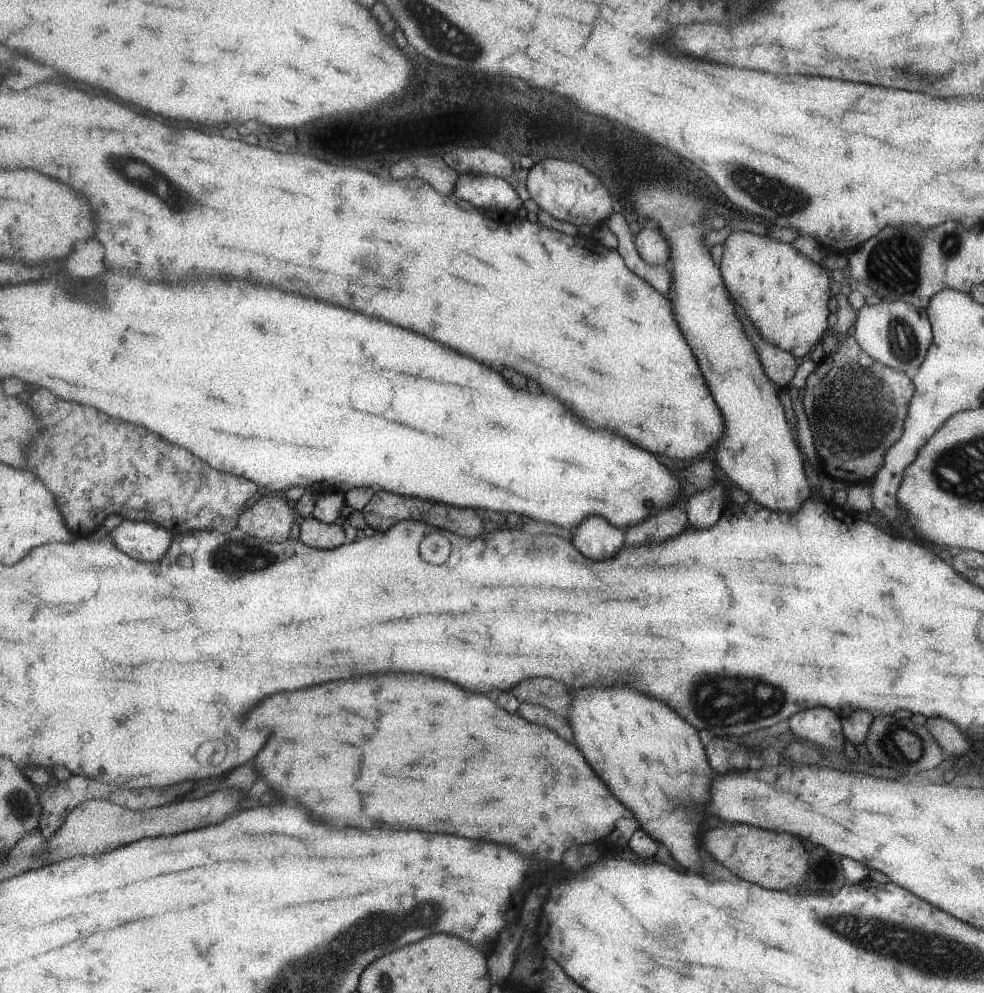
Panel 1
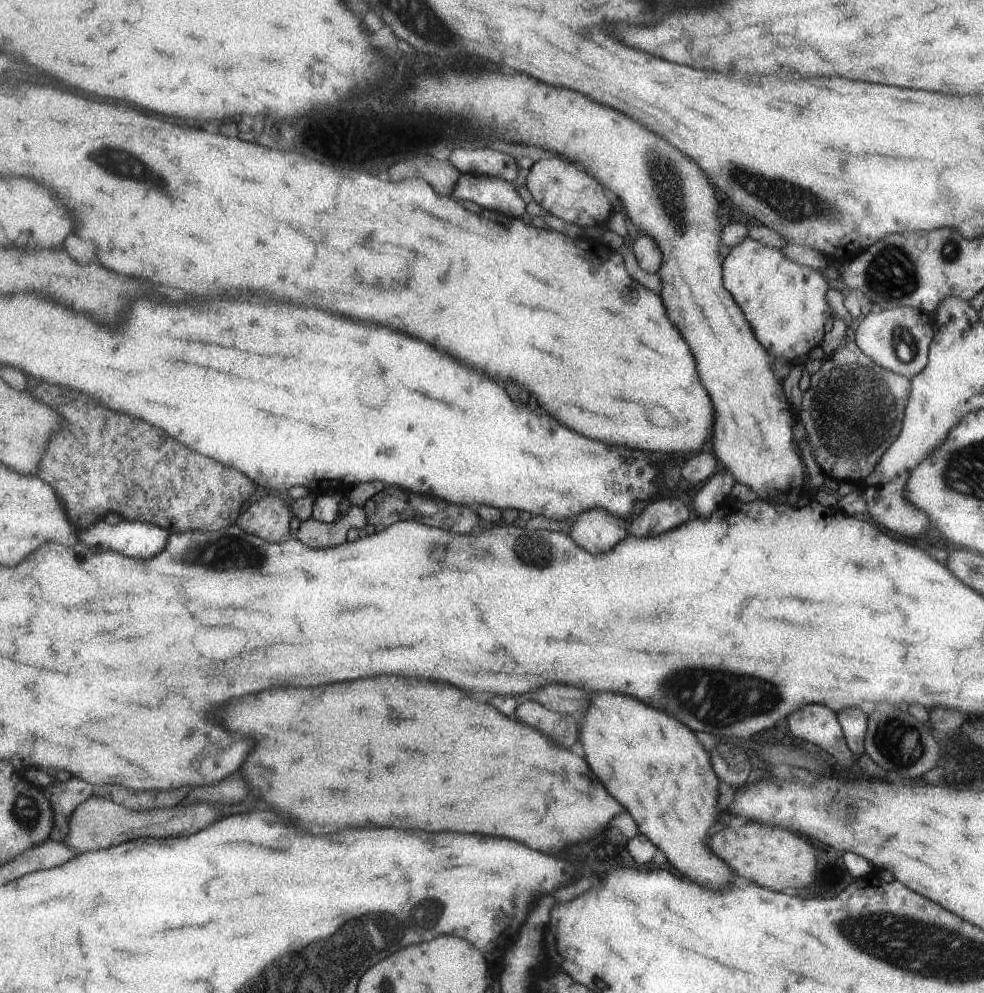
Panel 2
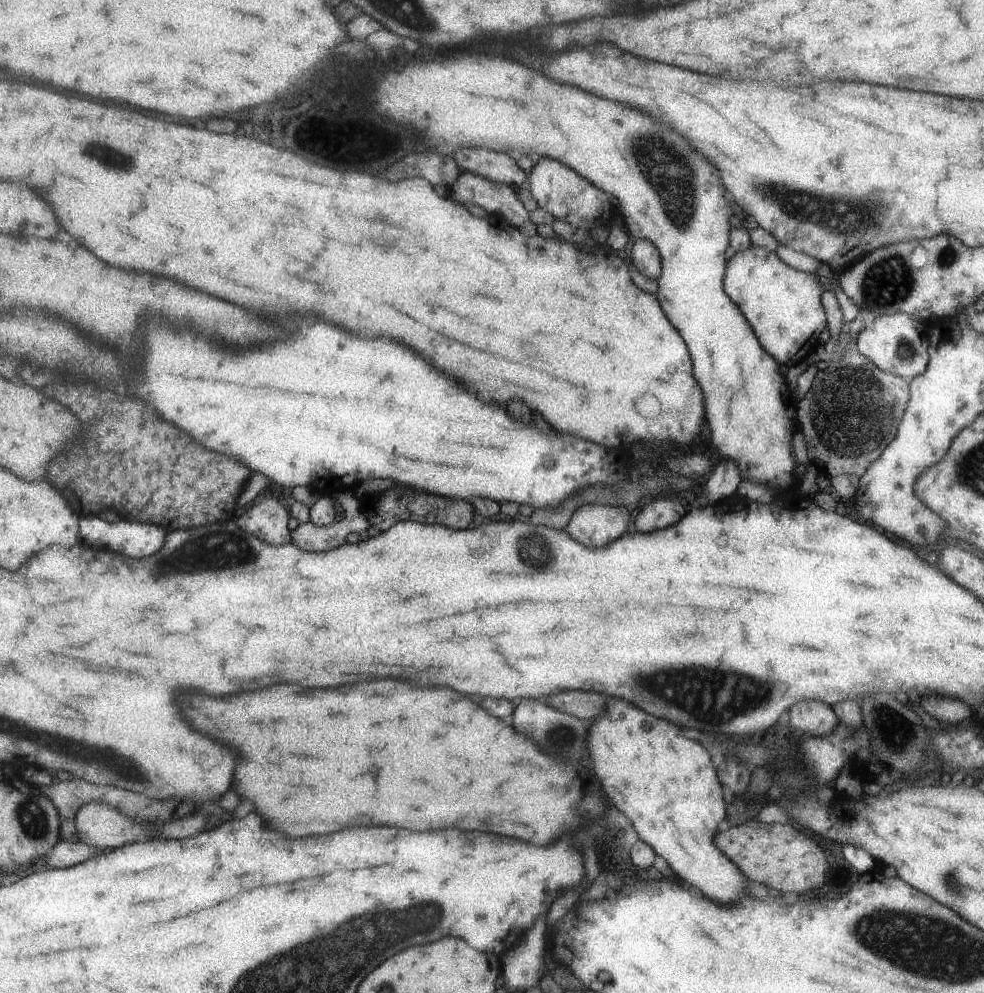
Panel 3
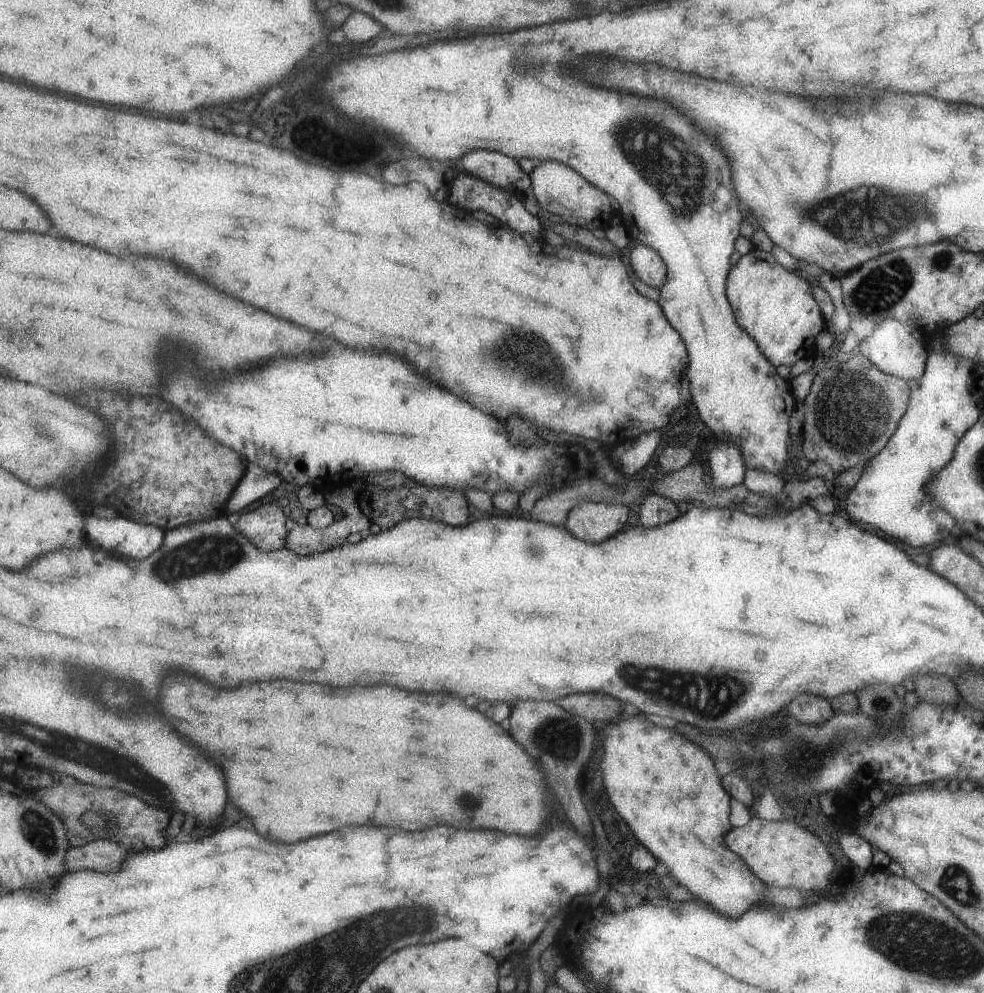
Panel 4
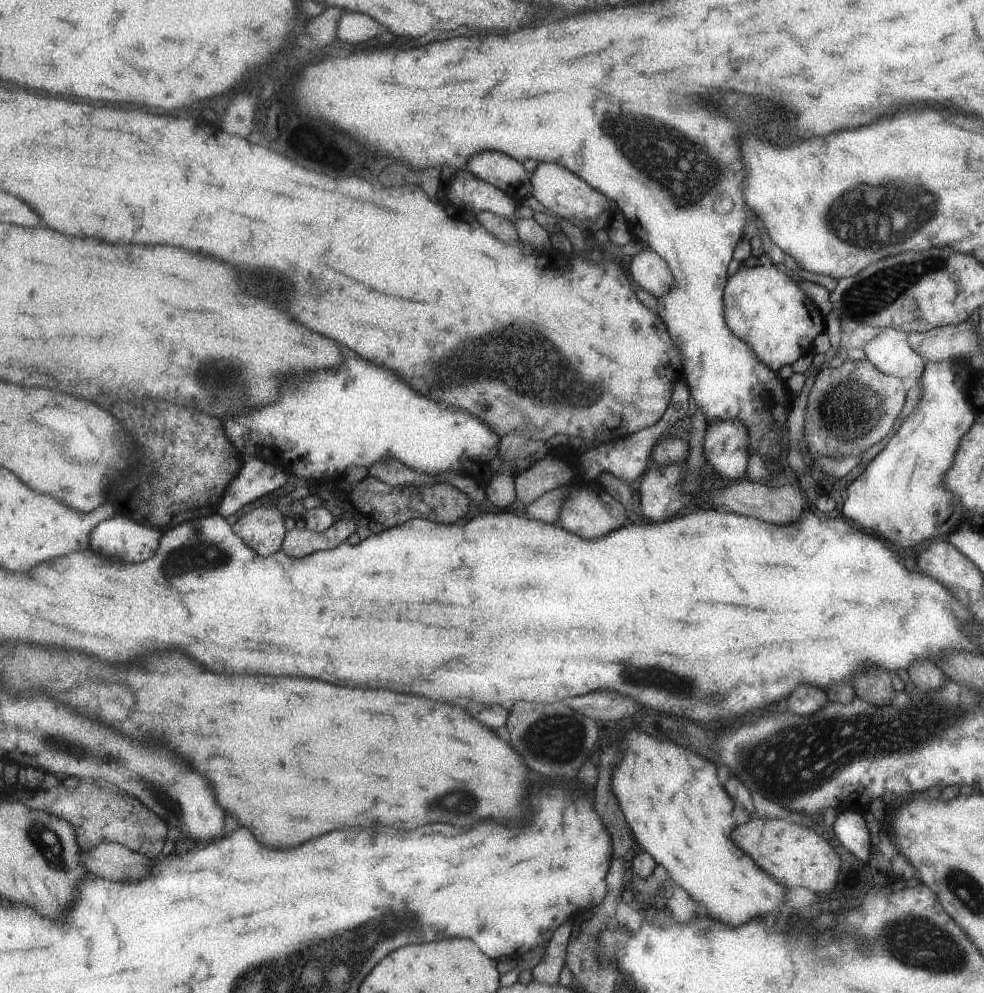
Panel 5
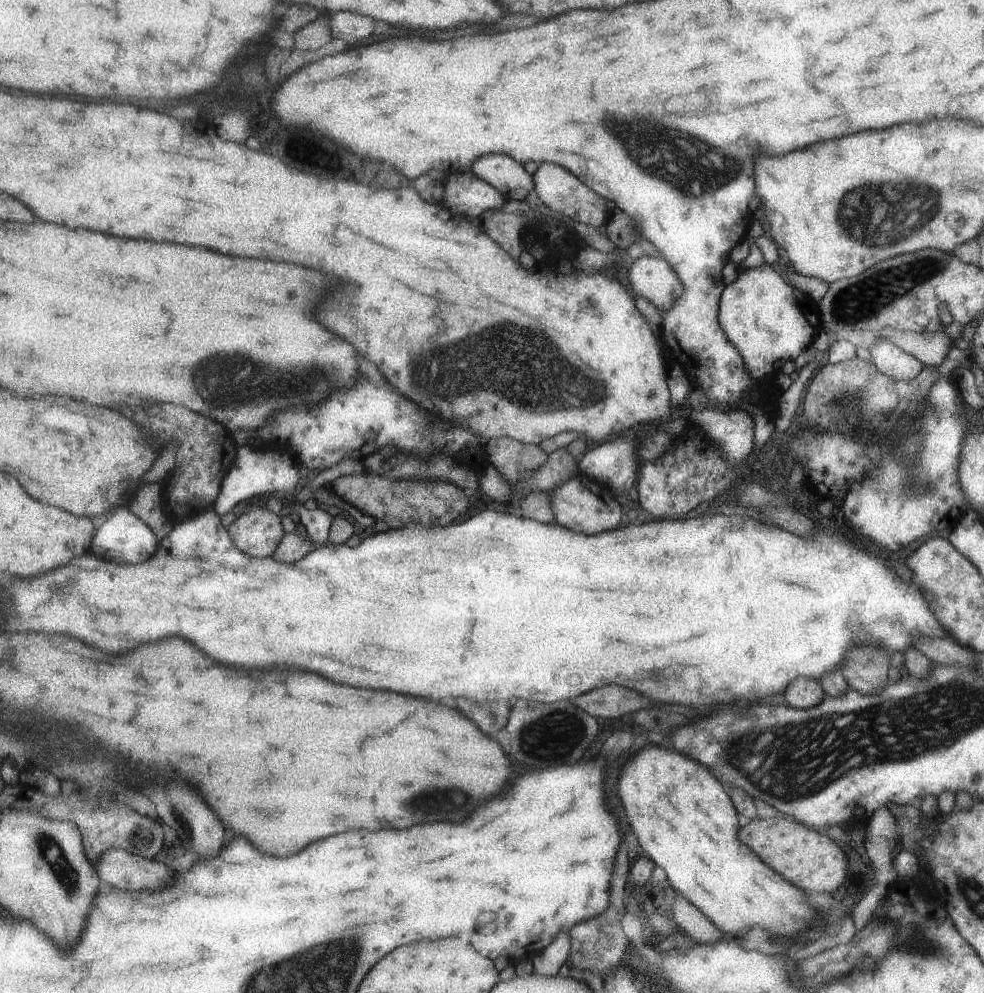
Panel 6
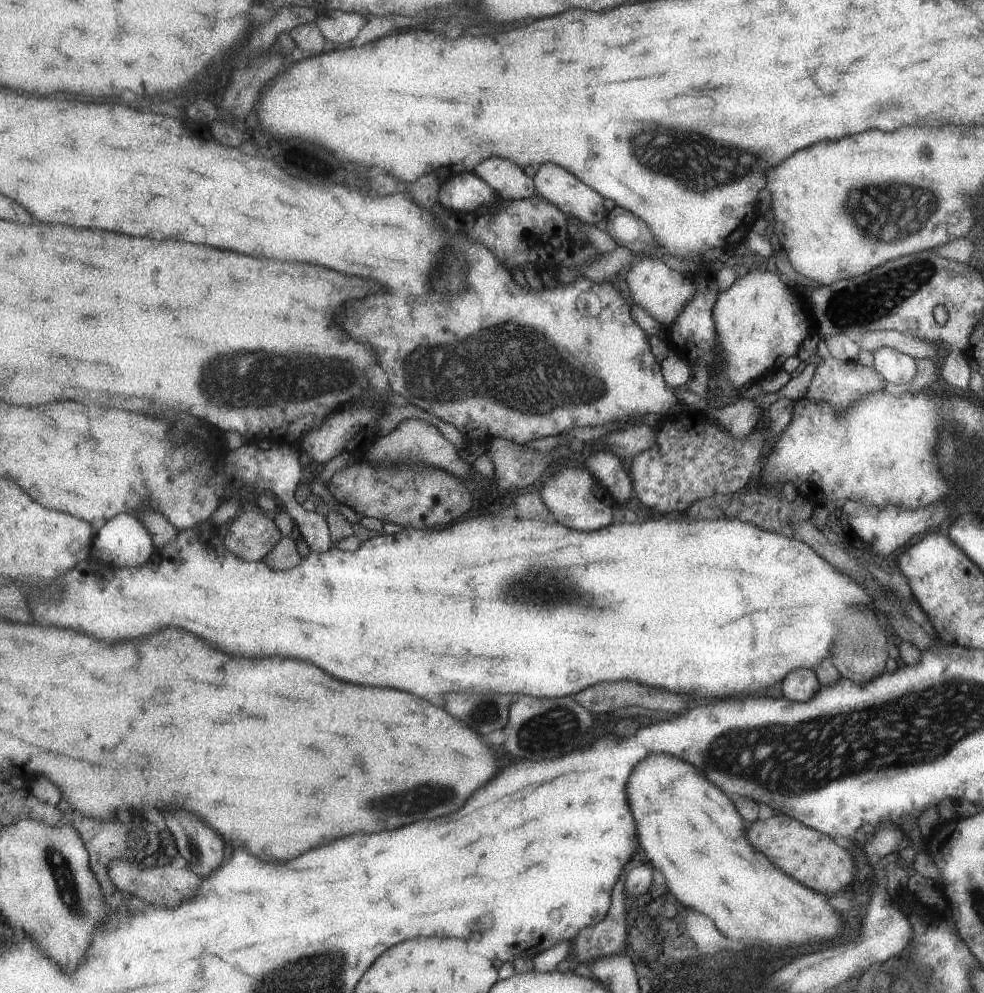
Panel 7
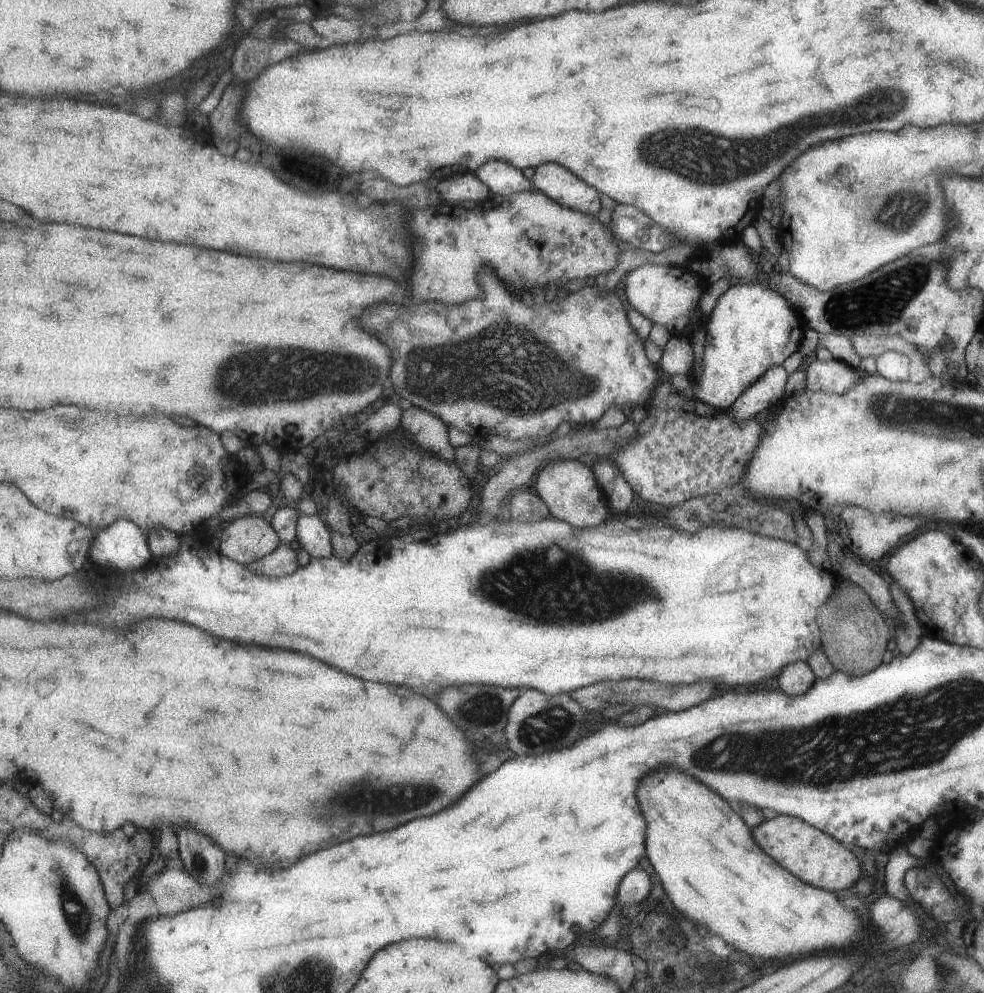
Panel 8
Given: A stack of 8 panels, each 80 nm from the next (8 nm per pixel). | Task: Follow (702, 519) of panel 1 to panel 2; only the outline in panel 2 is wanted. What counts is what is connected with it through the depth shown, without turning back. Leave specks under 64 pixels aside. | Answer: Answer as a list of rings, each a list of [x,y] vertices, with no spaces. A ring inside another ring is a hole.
[[[715,471],[694,495],[692,509],[695,514],[705,518],[724,498],[730,496],[734,484],[735,479],[729,471]]]

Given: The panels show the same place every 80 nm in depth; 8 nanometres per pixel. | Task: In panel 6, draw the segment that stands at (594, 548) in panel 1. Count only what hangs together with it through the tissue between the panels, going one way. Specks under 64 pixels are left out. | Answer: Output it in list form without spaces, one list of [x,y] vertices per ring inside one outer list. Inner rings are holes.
[[[579,472],[576,477],[567,480],[561,486],[554,488],[550,492],[552,495],[552,505],[556,514],[556,522],[569,530],[578,533],[596,535],[613,530],[621,524],[623,508],[617,502],[617,497],[608,485],[594,486],[593,480]]]

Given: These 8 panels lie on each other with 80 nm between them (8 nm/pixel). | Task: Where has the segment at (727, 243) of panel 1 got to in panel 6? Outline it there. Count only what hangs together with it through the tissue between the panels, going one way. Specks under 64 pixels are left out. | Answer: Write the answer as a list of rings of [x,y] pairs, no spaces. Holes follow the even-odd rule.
[[[769,263],[747,270],[739,267],[738,278],[725,286],[720,298],[718,320],[729,342],[743,356],[745,368],[753,379],[772,377],[788,360],[811,344],[819,328],[819,314],[805,314],[796,288],[775,273]]]

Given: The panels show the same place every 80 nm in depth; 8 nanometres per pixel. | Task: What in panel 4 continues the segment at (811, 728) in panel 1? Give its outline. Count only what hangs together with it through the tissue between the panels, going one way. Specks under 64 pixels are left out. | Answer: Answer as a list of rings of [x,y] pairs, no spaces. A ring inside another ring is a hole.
[[[799,694],[789,702],[789,712],[797,722],[805,724],[819,724],[831,716],[831,706],[825,698],[815,694]]]

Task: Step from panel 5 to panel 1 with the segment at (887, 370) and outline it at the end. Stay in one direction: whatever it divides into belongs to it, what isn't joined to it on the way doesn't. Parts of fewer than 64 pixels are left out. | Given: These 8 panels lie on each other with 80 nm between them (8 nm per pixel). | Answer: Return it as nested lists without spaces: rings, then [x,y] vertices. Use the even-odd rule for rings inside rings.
[[[881,300],[876,305],[863,305],[856,312],[853,338],[856,339],[860,349],[870,355],[875,362],[911,374],[926,355],[932,341],[932,328],[928,324],[925,309],[901,301]]]

